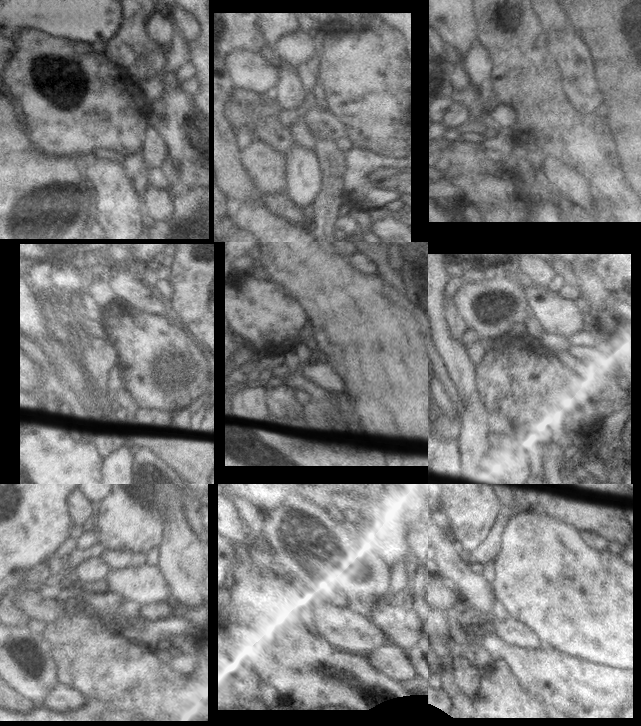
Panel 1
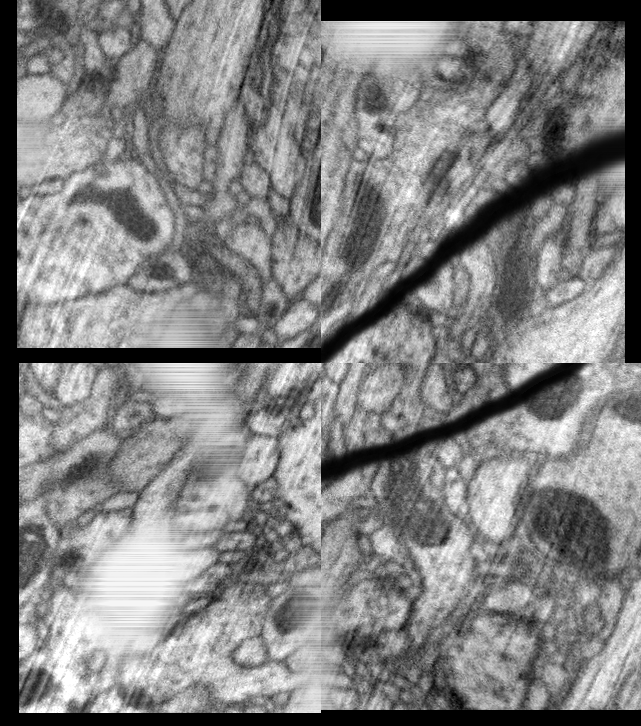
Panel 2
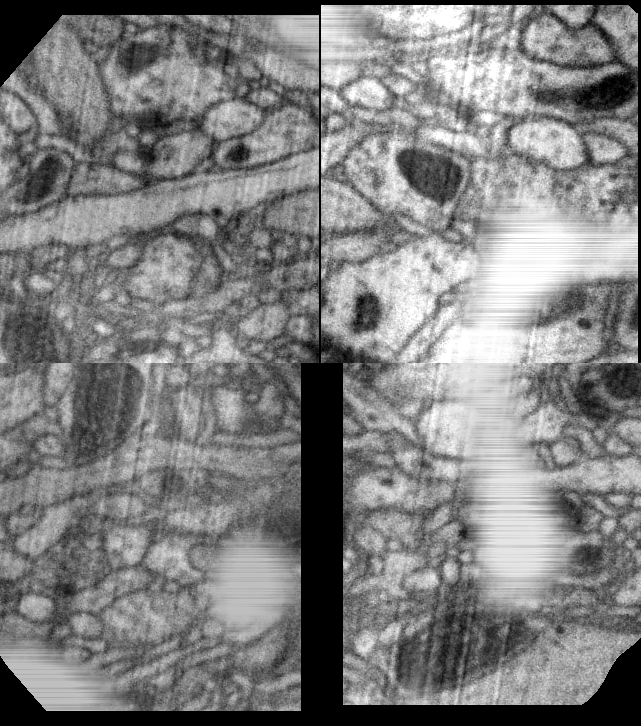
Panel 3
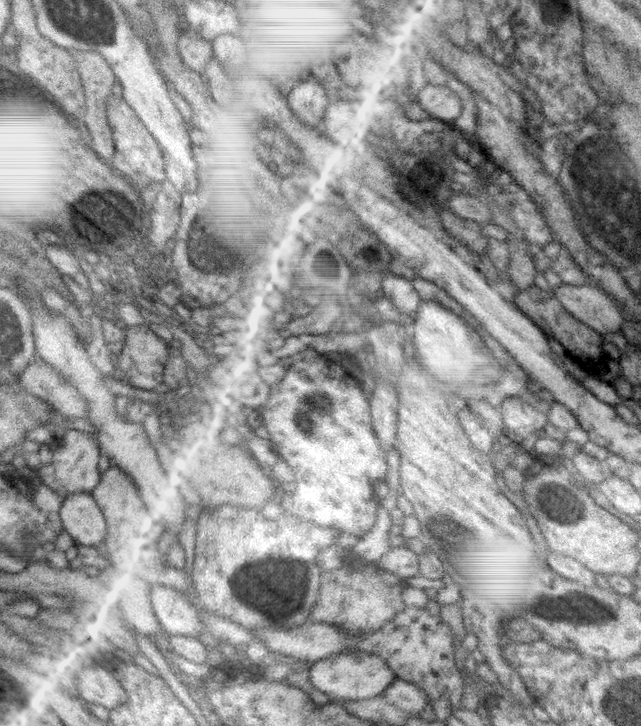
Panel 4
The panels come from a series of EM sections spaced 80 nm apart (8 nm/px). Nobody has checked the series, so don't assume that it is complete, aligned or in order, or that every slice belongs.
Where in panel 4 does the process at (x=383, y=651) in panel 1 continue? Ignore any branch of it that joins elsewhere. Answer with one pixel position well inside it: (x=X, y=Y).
(x=404, y=695)

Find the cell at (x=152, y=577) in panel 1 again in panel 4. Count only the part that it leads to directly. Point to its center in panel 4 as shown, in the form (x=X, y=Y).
(x=173, y=613)

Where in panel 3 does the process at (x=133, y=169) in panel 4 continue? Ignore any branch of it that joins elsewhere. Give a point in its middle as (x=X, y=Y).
(x=13, y=399)

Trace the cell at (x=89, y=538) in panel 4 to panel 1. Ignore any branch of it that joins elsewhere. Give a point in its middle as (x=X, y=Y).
(x=118, y=472)

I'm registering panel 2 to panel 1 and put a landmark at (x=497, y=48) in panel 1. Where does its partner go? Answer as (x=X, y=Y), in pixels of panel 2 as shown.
(x=479, y=101)

